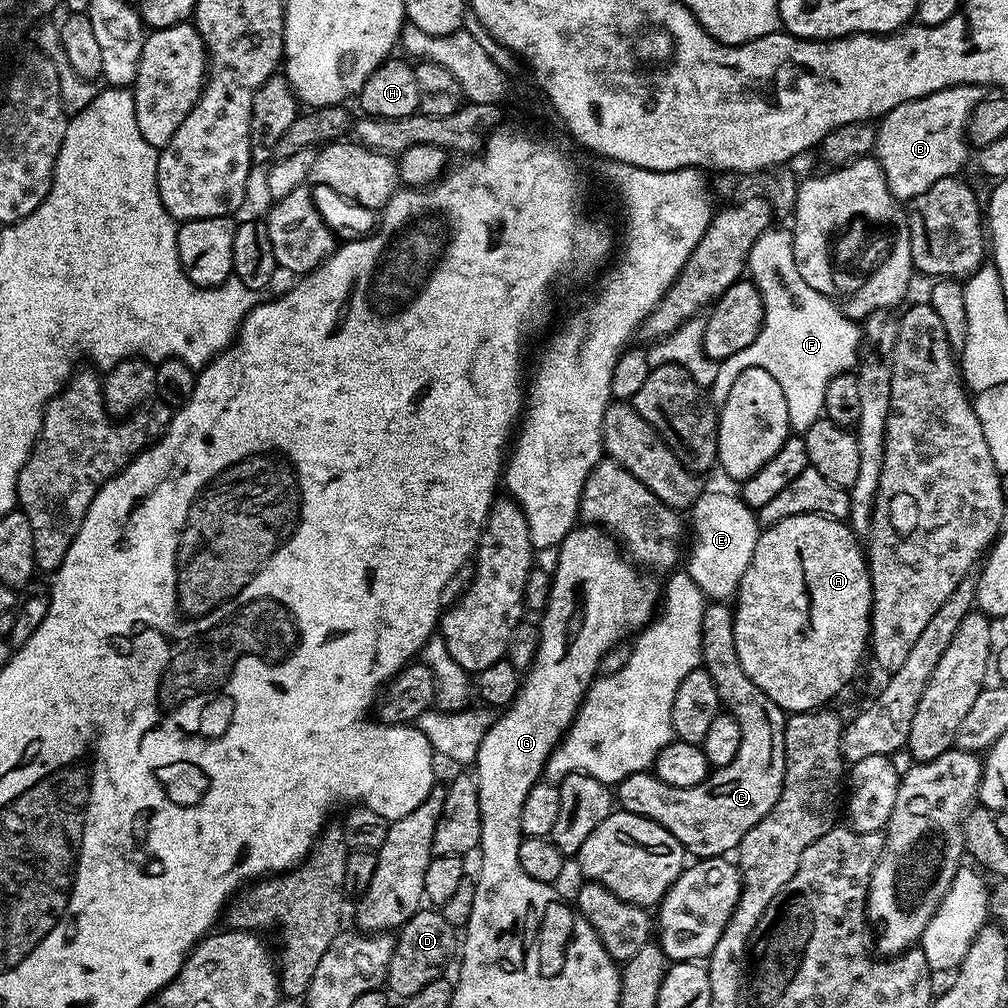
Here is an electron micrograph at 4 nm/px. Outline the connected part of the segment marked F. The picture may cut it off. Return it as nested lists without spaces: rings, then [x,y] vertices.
[[[791,239],[767,240],[762,244],[764,256],[749,255],[747,266],[747,271],[753,272],[750,279],[764,303],[762,330],[746,350],[738,350],[738,354],[719,361],[719,376],[714,378],[712,388],[718,390],[724,384],[725,389],[731,390],[741,372],[759,370],[770,374],[772,380],[780,381],[780,394],[786,398],[790,413],[791,431],[802,434],[815,420],[821,419],[830,378],[857,367],[856,351],[861,351],[862,334],[859,329],[852,330],[853,321],[844,315],[833,297],[814,290],[798,274]]]

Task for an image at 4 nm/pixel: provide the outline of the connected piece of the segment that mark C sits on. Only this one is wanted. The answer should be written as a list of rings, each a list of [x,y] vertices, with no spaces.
[[[728,602],[705,603],[702,614],[703,668],[714,678],[723,711],[733,716],[742,730],[742,743],[730,766],[715,769],[698,786],[675,788],[666,786],[651,771],[635,772],[615,785],[614,800],[623,811],[638,814],[650,822],[658,822],[684,847],[685,853],[696,858],[727,857],[739,849],[742,838],[778,802],[786,774],[786,713],[765,694],[742,670],[738,662],[738,646],[734,642],[736,614]]]

